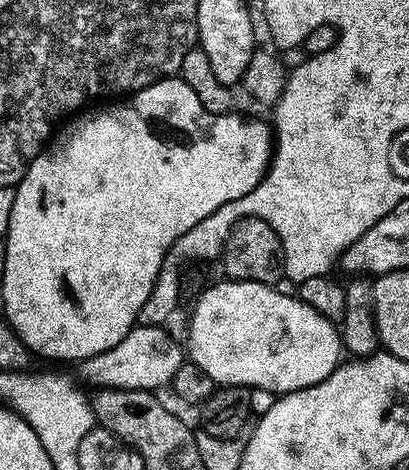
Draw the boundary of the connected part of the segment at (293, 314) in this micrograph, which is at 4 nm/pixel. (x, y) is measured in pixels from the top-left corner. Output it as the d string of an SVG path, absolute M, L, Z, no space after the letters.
M224 279L218 285L210 284L197 298L192 306L193 314L189 317L189 349L187 345L187 357L192 365L207 371L211 375L214 386L248 386L249 389L266 389L275 395L299 391L303 387L311 387L315 383L323 383L327 375L334 373L338 365L342 364L343 342L341 340L341 330L334 322L329 321L315 307L301 301L300 296L289 293L280 293L277 287L263 281L250 281L248 279Z

